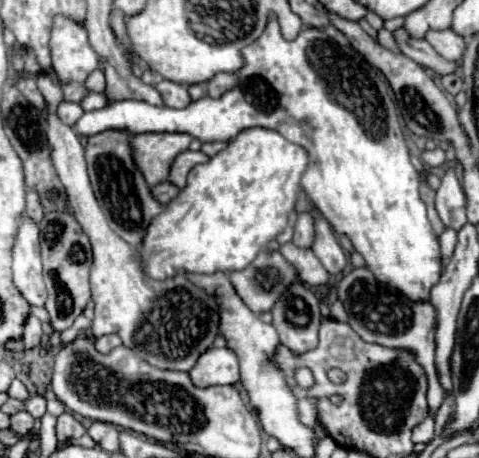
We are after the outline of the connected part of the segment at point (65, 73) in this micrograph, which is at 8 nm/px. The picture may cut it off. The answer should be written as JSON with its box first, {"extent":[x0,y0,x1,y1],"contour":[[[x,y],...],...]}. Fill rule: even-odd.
{"extent":[51,16,99,102],"contour":[[[57,16],[53,22],[53,30],[51,30],[51,58],[53,58],[53,70],[55,76],[61,80],[61,88],[65,92],[65,100],[69,102],[81,102],[87,94],[83,82],[85,78],[99,68],[99,58],[97,54],[91,50],[89,42],[87,42],[87,30],[85,26],[79,26],[77,22],[71,22],[69,18]]]}

